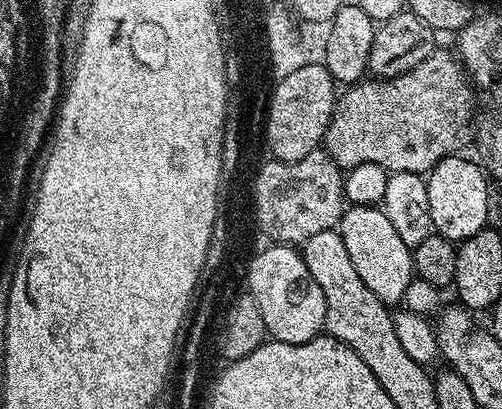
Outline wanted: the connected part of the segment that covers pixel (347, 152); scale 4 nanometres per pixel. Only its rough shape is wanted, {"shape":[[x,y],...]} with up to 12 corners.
{"shape":[[436,48],[338,95],[322,145],[344,171],[426,175],[473,126]]}

